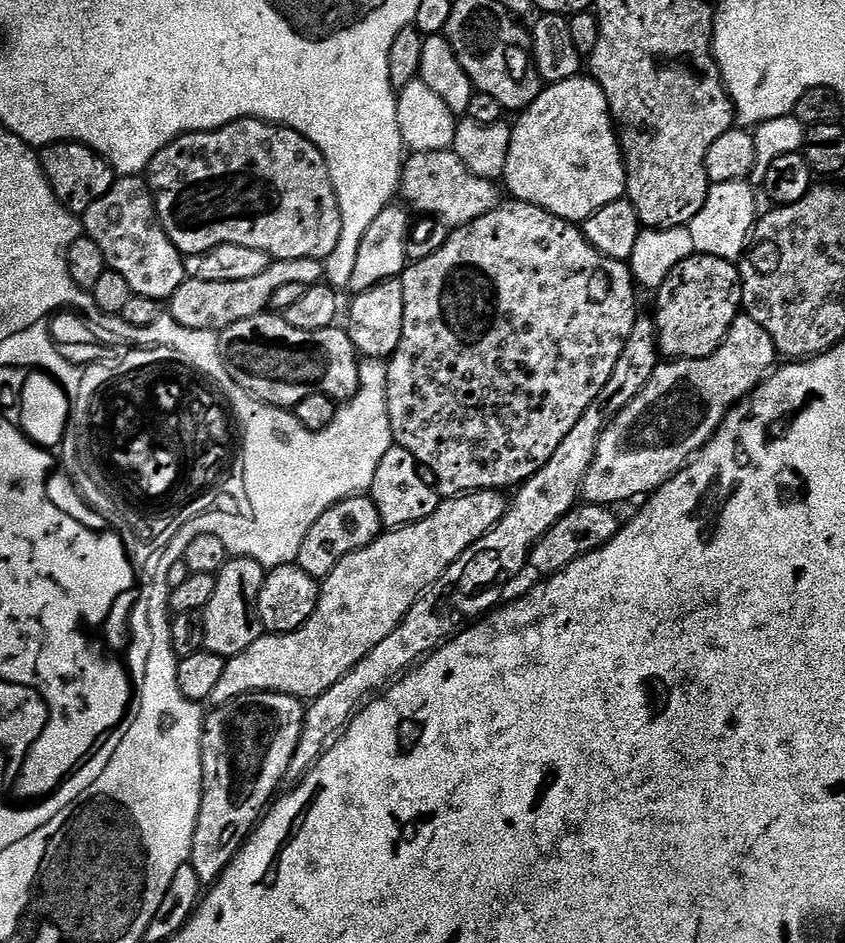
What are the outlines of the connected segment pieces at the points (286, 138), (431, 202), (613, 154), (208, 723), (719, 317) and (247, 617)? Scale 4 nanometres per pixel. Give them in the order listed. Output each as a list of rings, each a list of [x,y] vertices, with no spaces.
[[[235,120],[221,128],[209,132],[188,132],[180,136],[170,146],[166,146],[150,162],[146,173],[148,188],[156,200],[156,213],[161,226],[166,230],[170,242],[184,256],[202,254],[206,250],[214,250],[214,246],[250,246],[250,250],[262,250],[273,260],[297,260],[298,258],[314,258],[324,261],[330,254],[334,254],[334,246],[338,246],[338,234],[342,234],[342,218],[334,186],[330,182],[330,170],[326,166],[326,158],[303,136],[292,128],[283,128],[280,124],[269,124],[266,120]]]
[[[454,151],[412,152],[400,169],[398,196],[413,213],[435,216],[441,225],[454,229],[466,226],[497,208],[502,203],[499,187],[497,181],[478,178],[466,170],[462,158],[458,158]]]
[[[581,74],[566,82],[549,84],[540,97],[515,117],[510,138],[510,154],[506,154],[503,183],[513,197],[527,204],[545,208],[563,220],[582,222],[602,206],[625,195],[628,179],[624,177],[624,157],[616,135],[608,99],[596,81]]]
[[[251,692],[224,704],[220,708],[212,708],[204,718],[204,733],[202,734],[202,778],[204,789],[202,790],[202,802],[198,810],[198,822],[194,830],[194,842],[192,843],[192,859],[190,861],[194,874],[198,874],[201,885],[211,886],[220,879],[220,876],[230,866],[230,862],[238,853],[245,840],[252,835],[254,825],[263,817],[266,809],[273,803],[277,795],[276,787],[285,783],[284,775],[290,766],[290,758],[294,758],[294,750],[298,750],[298,738],[302,738],[302,726],[304,725],[305,705],[298,698],[278,694],[277,692]]]
[[[693,254],[678,262],[669,270],[669,276],[658,284],[660,293],[656,296],[656,346],[661,357],[668,360],[693,360],[706,358],[714,354],[724,344],[728,337],[730,326],[741,315],[744,299],[740,285],[740,269],[731,260],[720,257]]]
[[[232,556],[226,566],[222,566],[222,570],[216,573],[214,598],[210,598],[202,613],[206,630],[204,647],[207,651],[225,658],[237,656],[260,637],[262,629],[258,614],[258,594],[262,590],[265,575],[266,569],[257,560],[245,556]]]

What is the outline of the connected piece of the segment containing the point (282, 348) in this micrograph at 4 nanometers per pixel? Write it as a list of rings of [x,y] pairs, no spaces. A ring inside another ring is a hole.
[[[280,314],[246,318],[246,322],[234,322],[220,333],[220,353],[230,378],[238,386],[276,408],[295,409],[314,394],[347,402],[360,385],[361,361],[347,331],[340,326],[311,332],[294,330]]]

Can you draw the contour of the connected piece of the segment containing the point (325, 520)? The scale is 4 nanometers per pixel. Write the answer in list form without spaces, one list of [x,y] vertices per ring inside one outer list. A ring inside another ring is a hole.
[[[371,495],[347,496],[338,501],[333,508],[326,510],[326,514],[322,514],[322,518],[314,522],[314,526],[310,526],[310,534],[302,538],[302,550],[298,550],[296,563],[311,576],[329,576],[339,560],[346,558],[346,554],[374,542],[381,531],[380,515]]]

